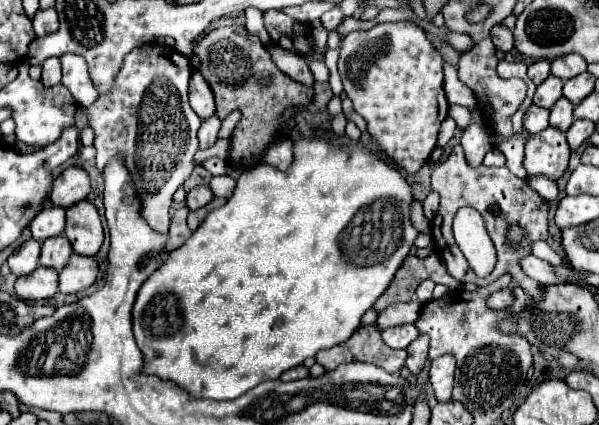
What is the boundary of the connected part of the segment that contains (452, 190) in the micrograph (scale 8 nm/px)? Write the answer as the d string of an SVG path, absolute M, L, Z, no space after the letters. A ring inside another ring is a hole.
M454 145L452 153L448 155L448 159L444 159L434 171L432 171L432 189L440 195L440 209L436 213L436 217L432 221L440 221L436 225L436 229L440 229L440 235L444 239L444 245L440 249L440 255L448 267L448 273L458 279L460 283L474 283L478 287L488 285L490 281L496 281L500 275L504 273L512 273L514 277L514 285L522 285L524 291L534 299L542 299L544 295L544 285L536 283L534 279L530 279L522 267L520 267L520 259L524 259L526 255L530 255L530 247L534 241L544 241L548 237L548 201L542 199L524 179L518 179L516 175L512 175L506 167L470 167L466 157L464 157L464 149L462 145ZM460 207L474 207L476 211L482 213L484 221L486 221L486 229L488 235L492 239L492 243L496 245L498 251L498 263L492 271L492 275L488 275L486 279L478 279L474 275L474 271L468 267L468 261L464 257L464 253L458 249L458 245L454 243L454 237L450 233L450 223L452 223L452 215L456 213L456 209ZM512 223L520 223L526 231L528 231L528 239L522 243L520 249L508 249L508 241L506 241L506 231Z

